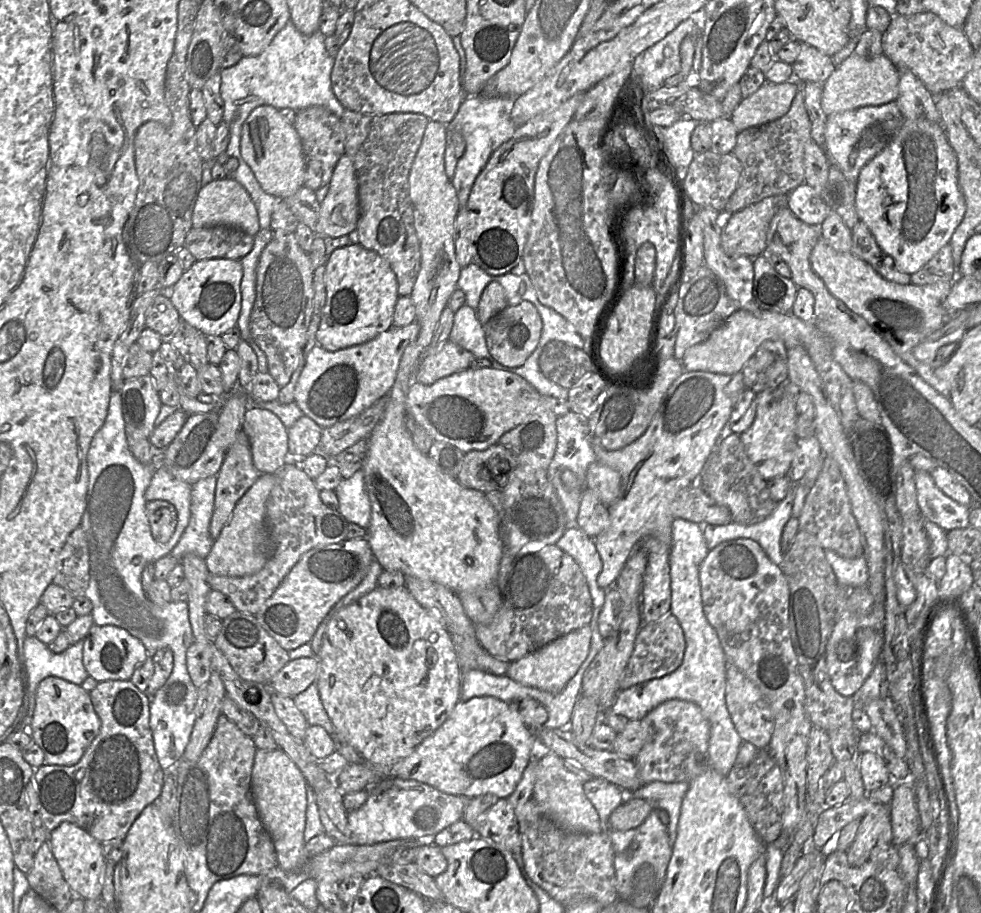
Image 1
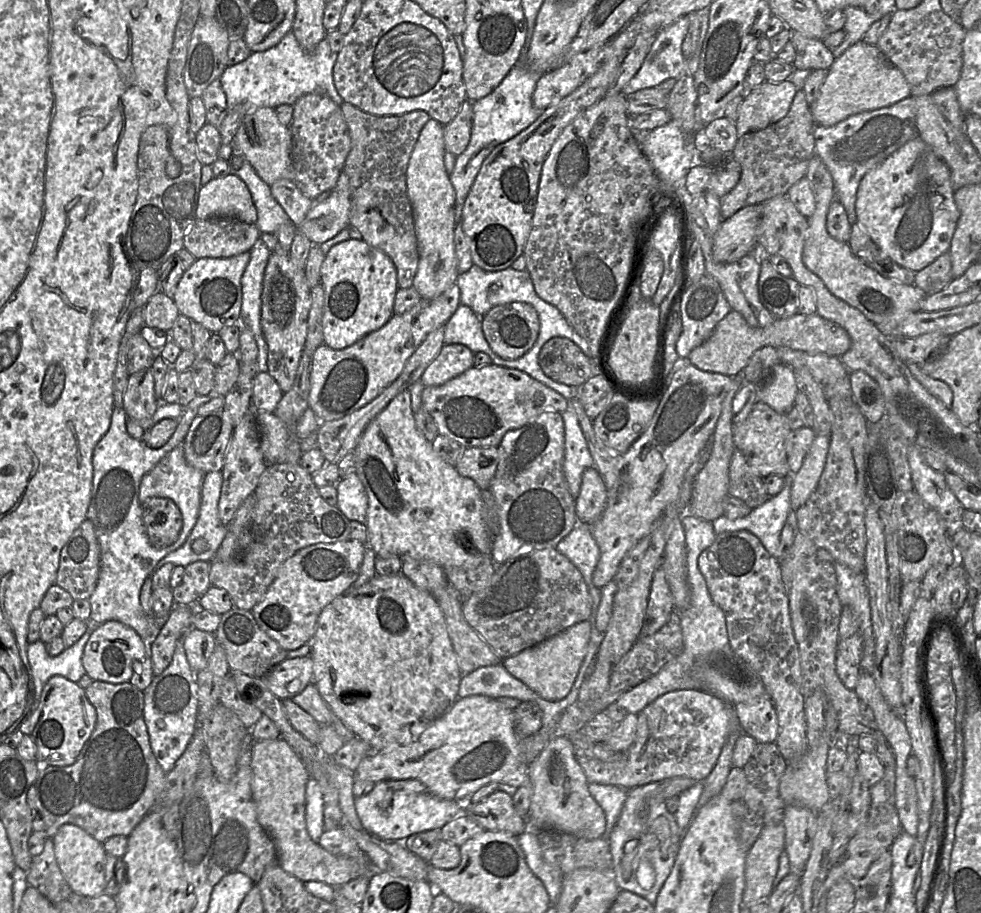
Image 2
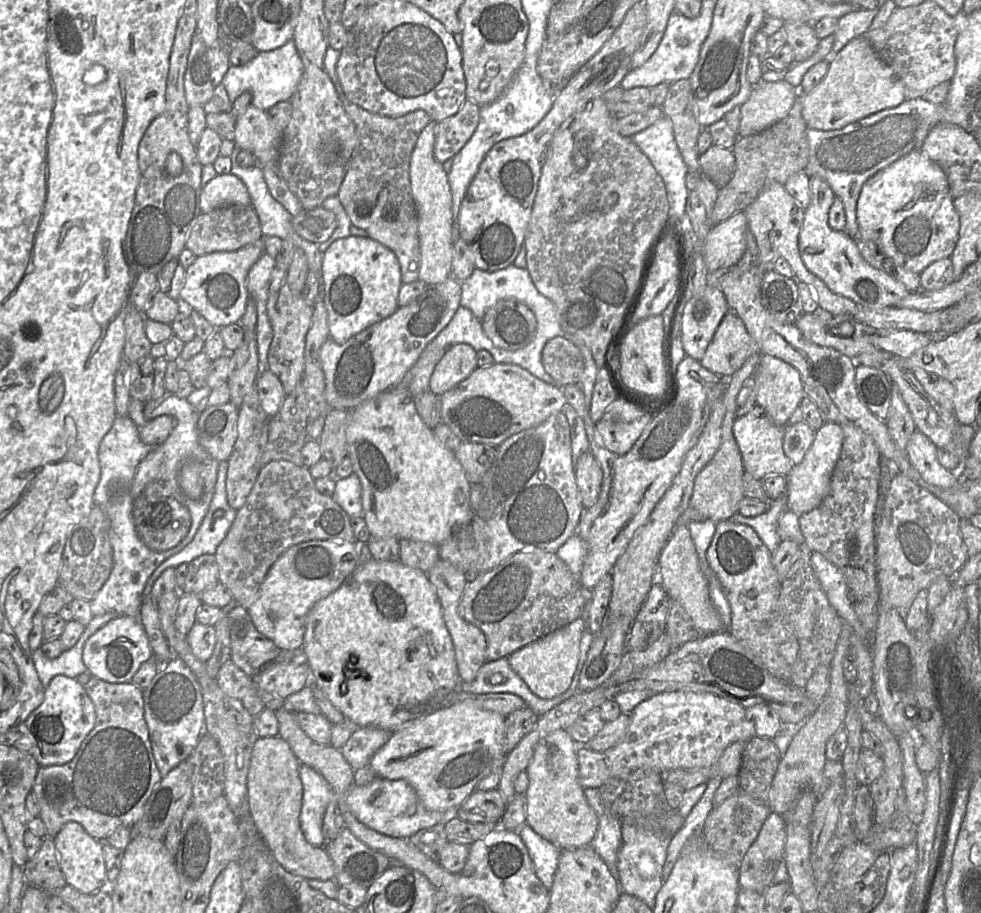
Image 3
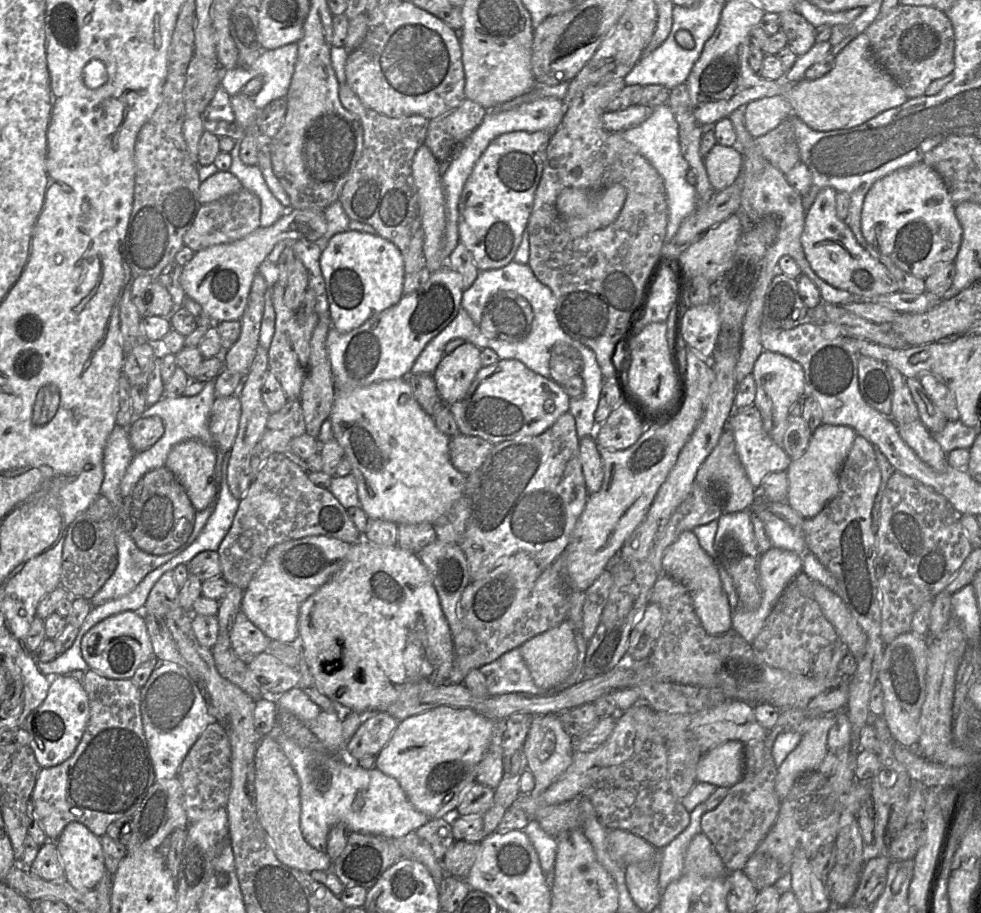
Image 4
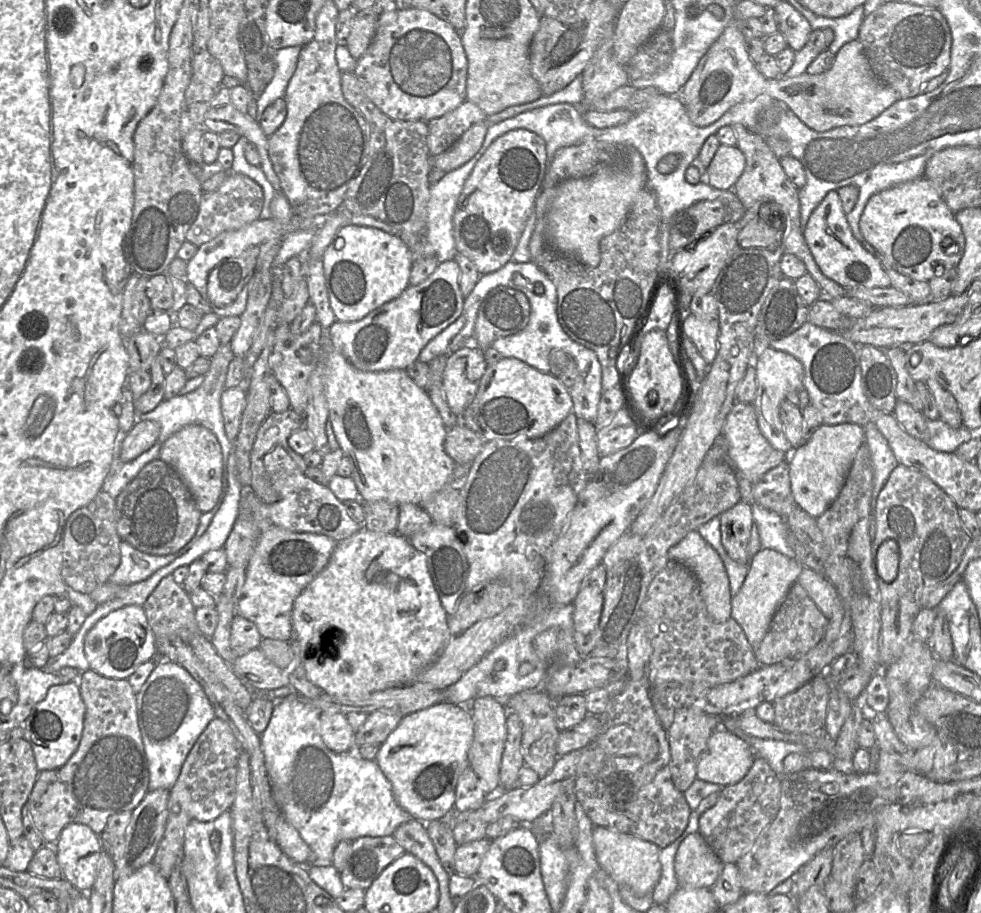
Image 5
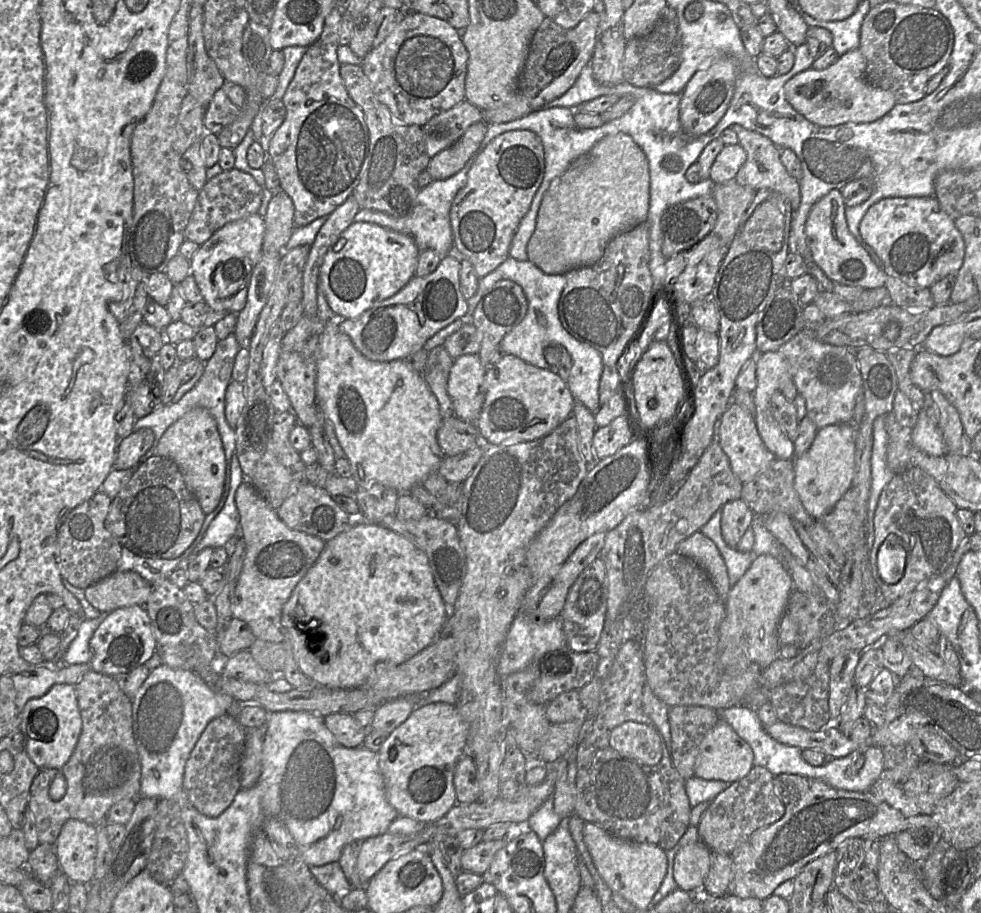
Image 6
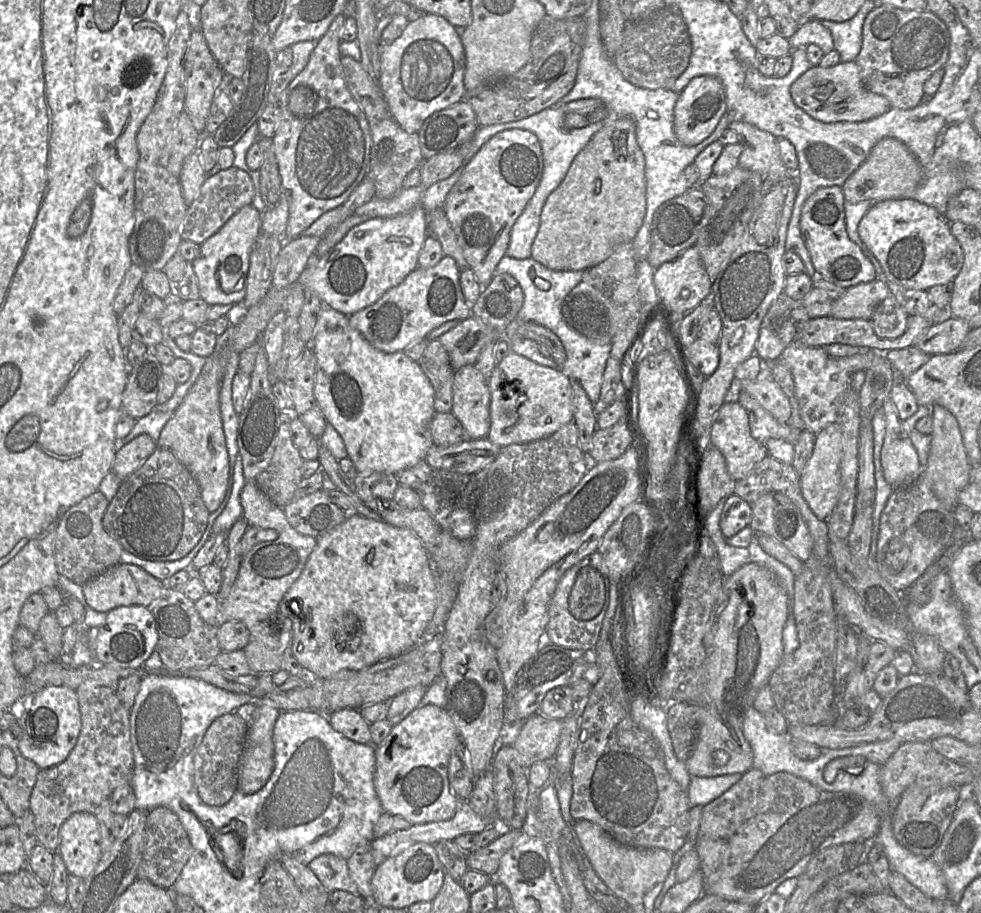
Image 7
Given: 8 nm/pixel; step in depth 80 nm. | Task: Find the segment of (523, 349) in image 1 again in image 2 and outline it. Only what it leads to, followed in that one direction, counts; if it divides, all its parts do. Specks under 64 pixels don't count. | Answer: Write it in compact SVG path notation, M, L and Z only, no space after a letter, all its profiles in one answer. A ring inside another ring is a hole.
M525 302L492 307L481 316L481 326L492 351L507 360L518 359L529 351L540 327L536 310Z

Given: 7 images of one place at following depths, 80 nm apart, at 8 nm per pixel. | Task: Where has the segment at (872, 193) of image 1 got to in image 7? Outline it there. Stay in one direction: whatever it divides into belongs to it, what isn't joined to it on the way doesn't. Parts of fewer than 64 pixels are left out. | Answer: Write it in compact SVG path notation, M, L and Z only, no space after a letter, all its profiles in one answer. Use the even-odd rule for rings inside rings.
M912 198L874 202L858 224L862 241L880 262L889 281L909 289L928 290L954 280L964 254L950 231L950 222L935 208Z

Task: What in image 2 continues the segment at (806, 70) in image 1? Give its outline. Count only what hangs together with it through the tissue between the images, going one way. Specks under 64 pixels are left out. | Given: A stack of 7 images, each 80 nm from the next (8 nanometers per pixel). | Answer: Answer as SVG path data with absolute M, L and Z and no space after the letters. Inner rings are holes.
M791 31L790 40L795 49L795 59L792 63L794 69L828 70L834 62L832 51L823 41L807 37L797 31Z

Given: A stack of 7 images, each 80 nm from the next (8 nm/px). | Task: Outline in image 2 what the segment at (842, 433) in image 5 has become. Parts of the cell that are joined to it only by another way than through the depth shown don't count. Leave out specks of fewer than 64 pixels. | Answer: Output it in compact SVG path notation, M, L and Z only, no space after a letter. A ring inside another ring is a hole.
M816 435L800 470L792 475L791 509L803 506L818 486L823 473L830 436Z

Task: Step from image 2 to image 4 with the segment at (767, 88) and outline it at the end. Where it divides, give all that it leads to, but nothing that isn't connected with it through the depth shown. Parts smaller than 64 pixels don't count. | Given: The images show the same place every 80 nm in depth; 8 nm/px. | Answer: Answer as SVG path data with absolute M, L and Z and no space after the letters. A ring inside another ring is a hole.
M782 95L753 100L743 107L744 124L751 136L758 137L792 115L788 100Z

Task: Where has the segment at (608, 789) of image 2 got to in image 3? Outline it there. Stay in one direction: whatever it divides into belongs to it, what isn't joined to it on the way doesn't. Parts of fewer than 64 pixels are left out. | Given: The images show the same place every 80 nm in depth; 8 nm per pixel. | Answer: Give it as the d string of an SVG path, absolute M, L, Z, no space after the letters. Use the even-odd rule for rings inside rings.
M586 788L584 795L598 817L597 833L590 845L618 881L617 858L621 846L621 820L605 808L598 788Z

